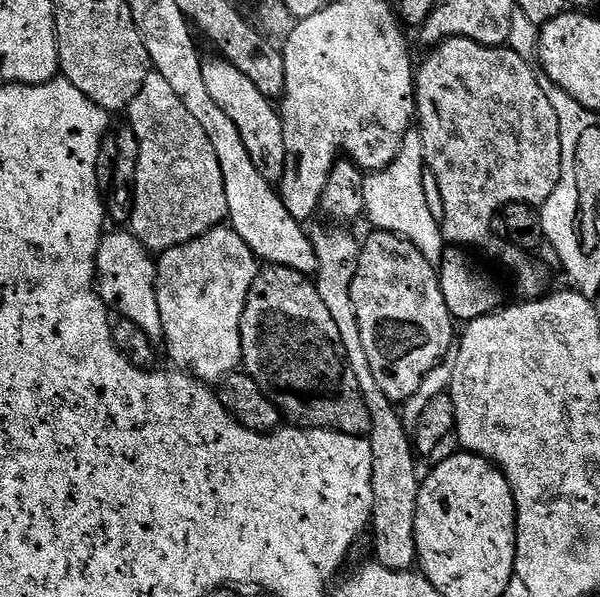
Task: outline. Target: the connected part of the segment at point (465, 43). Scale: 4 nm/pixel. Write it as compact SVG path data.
M454 37L434 46L428 53L431 54L420 65L419 62L417 65L415 111L417 132L421 139L421 151L423 152L423 164L426 172L432 173L437 178L437 188L441 191L441 203L445 203L445 215L441 222L443 240L455 247L483 245L492 240L490 221L504 207L513 203L542 207L549 199L549 195L553 195L553 191L557 191L557 183L561 179L561 127L557 123L557 111L553 111L553 103L549 103L549 95L545 95L543 81L536 66L528 58L514 53L510 47L482 45L468 37Z

